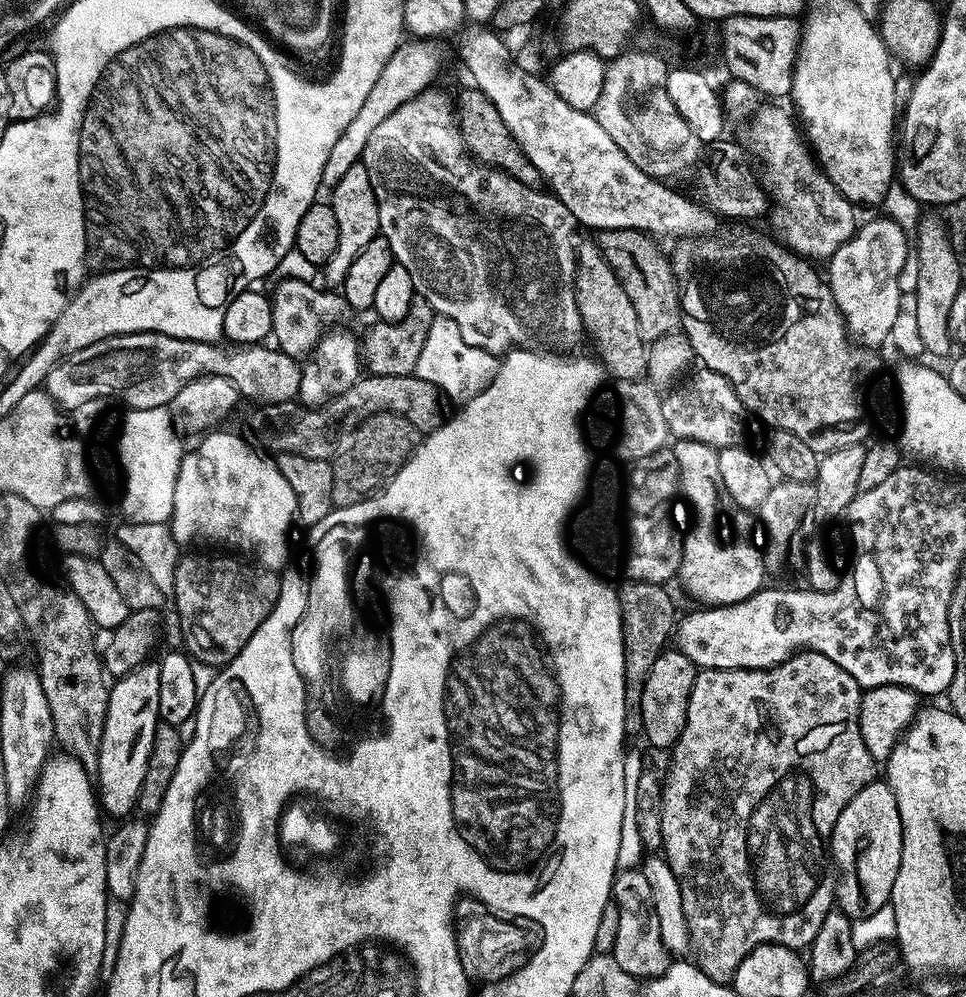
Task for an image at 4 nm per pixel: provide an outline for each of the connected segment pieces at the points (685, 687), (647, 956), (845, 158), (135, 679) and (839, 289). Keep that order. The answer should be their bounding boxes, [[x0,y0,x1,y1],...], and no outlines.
[[642,650,698,750],[610,868,672,980],[790,2,898,206],[94,658,161,817],[826,217,910,348]]

